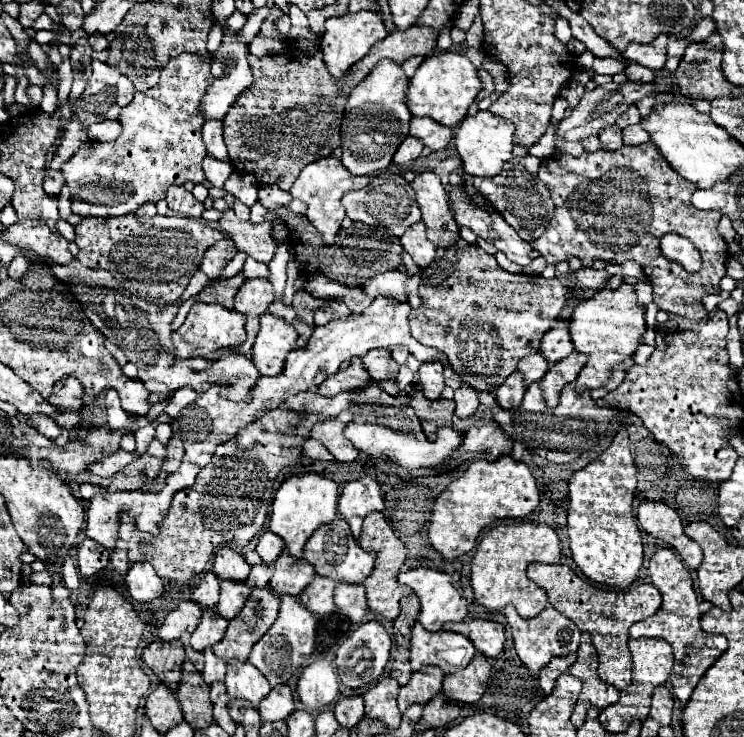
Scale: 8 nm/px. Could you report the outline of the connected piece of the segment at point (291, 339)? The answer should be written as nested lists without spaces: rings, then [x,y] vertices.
[[[281,317],[261,319],[261,331],[253,345],[253,363],[261,375],[279,375],[289,351],[297,349],[297,331]]]

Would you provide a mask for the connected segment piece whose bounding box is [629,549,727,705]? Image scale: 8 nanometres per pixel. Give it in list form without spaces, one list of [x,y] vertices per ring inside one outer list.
[[[659,549],[649,561],[649,573],[651,573],[653,585],[659,589],[663,597],[663,603],[655,615],[631,625],[629,633],[635,639],[659,637],[659,639],[665,639],[673,647],[675,663],[671,669],[671,683],[673,683],[675,697],[681,701],[681,705],[685,705],[691,697],[691,691],[699,683],[701,675],[713,665],[713,661],[717,661],[727,651],[727,639],[723,635],[711,635],[701,629],[699,625],[701,611],[699,611],[699,601],[693,589],[693,581],[687,567],[675,555],[675,551]]]

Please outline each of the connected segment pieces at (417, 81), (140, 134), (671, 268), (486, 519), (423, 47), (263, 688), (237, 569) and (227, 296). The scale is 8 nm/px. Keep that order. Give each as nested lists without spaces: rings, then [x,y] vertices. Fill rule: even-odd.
[[[443,51],[425,57],[425,61],[417,67],[415,77],[409,83],[405,93],[405,103],[413,117],[429,117],[445,127],[457,127],[463,119],[477,93],[481,91],[481,79],[465,55]]]
[[[181,53],[177,57],[173,57],[169,61],[169,65],[161,71],[161,81],[143,91],[143,93],[135,93],[133,101],[121,109],[119,115],[119,123],[123,125],[123,133],[111,141],[111,143],[95,143],[95,141],[87,141],[81,145],[81,149],[67,161],[61,165],[61,173],[65,177],[65,183],[71,191],[85,191],[85,189],[101,189],[101,191],[119,191],[125,193],[123,201],[119,203],[89,203],[79,199],[77,195],[71,195],[71,209],[73,213],[81,215],[81,217],[115,217],[115,215],[125,215],[125,213],[133,213],[137,211],[143,203],[147,201],[161,201],[165,199],[165,193],[171,185],[183,185],[185,181],[193,181],[193,183],[203,183],[205,175],[201,169],[201,161],[205,159],[205,145],[201,139],[201,127],[203,127],[203,113],[201,113],[201,97],[205,95],[205,89],[213,83],[213,75],[211,75],[211,61],[209,59],[201,59],[193,53]]]
[[[651,141],[637,147],[621,147],[617,151],[595,151],[585,153],[581,157],[563,154],[561,157],[545,159],[537,173],[537,177],[549,188],[551,198],[555,201],[555,217],[547,227],[545,235],[531,243],[534,250],[547,261],[547,265],[557,265],[559,261],[569,261],[571,257],[581,259],[583,267],[591,267],[593,259],[605,259],[611,263],[623,263],[627,259],[637,261],[647,279],[651,279],[657,307],[667,313],[675,313],[687,319],[703,319],[709,311],[703,307],[703,297],[719,293],[719,281],[725,275],[727,263],[727,243],[717,233],[717,225],[723,217],[721,211],[699,211],[691,205],[691,195],[697,191],[697,185],[685,181],[679,173],[675,173],[669,163],[657,153]],[[665,233],[679,233],[687,237],[703,257],[703,267],[699,273],[687,273],[677,263],[667,261],[661,255],[659,241]]]
[[[503,455],[499,461],[473,461],[469,469],[455,479],[437,499],[429,521],[429,541],[445,559],[457,559],[469,553],[479,533],[497,519],[515,519],[529,515],[539,505],[537,483],[525,463]]]
[[[413,25],[413,29],[407,31],[391,31],[383,41],[373,45],[369,51],[367,61],[377,61],[377,59],[391,59],[395,63],[403,63],[405,59],[413,55],[429,55],[437,43],[437,31],[429,29],[425,25]]]
[[[241,661],[227,663],[227,677],[223,683],[227,687],[227,695],[231,701],[245,699],[255,709],[261,703],[261,699],[271,691],[269,683],[259,673],[259,669],[253,667],[251,663],[241,663]]]
[[[223,547],[215,553],[213,573],[221,581],[245,581],[249,577],[249,571],[251,571],[251,565],[235,551]]]
[[[241,273],[229,277],[229,279],[217,279],[217,281],[211,281],[199,295],[197,295],[197,301],[207,301],[207,303],[221,303],[225,307],[233,307],[233,301],[235,301],[235,295],[237,295],[237,289],[243,285],[247,277]]]

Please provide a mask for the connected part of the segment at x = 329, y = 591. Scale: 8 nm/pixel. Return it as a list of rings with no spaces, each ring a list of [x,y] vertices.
[[[313,577],[313,583],[307,585],[307,589],[299,595],[299,601],[315,615],[325,617],[331,615],[335,611],[335,603],[333,603],[333,589],[335,583],[327,577]]]

